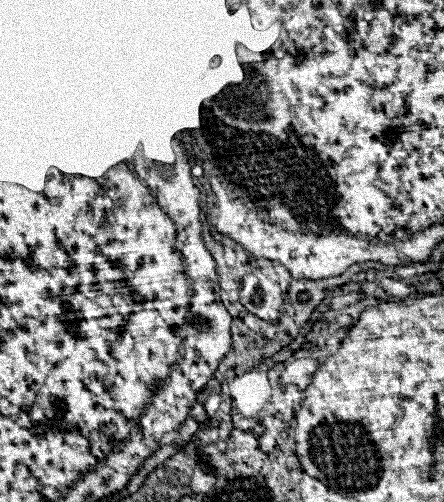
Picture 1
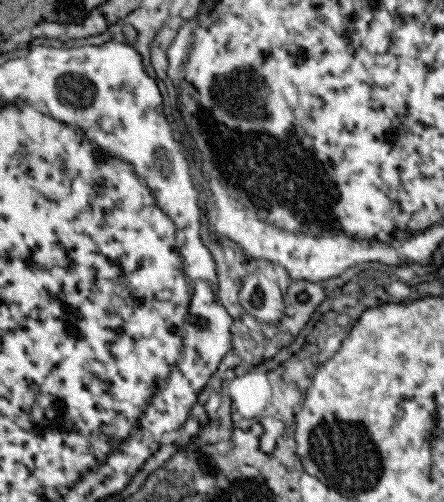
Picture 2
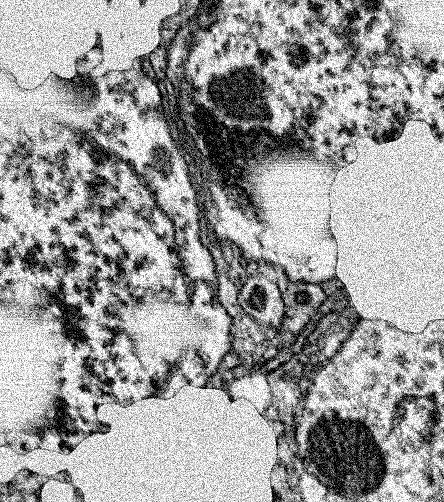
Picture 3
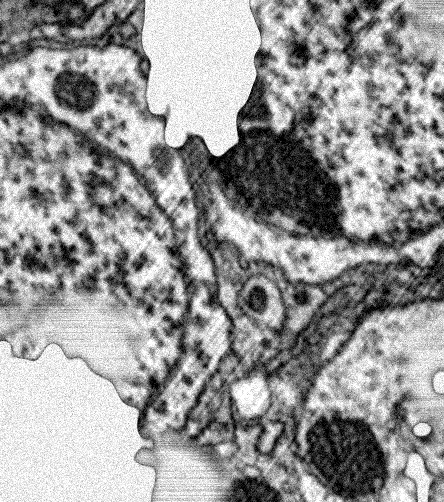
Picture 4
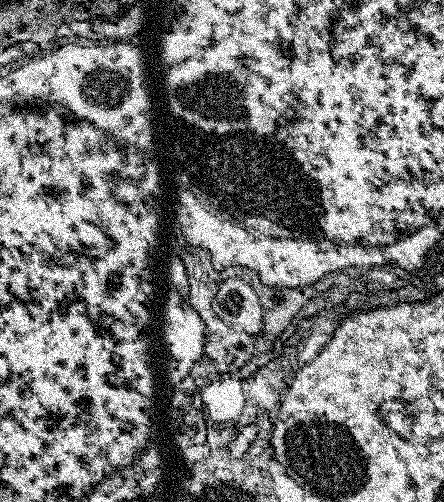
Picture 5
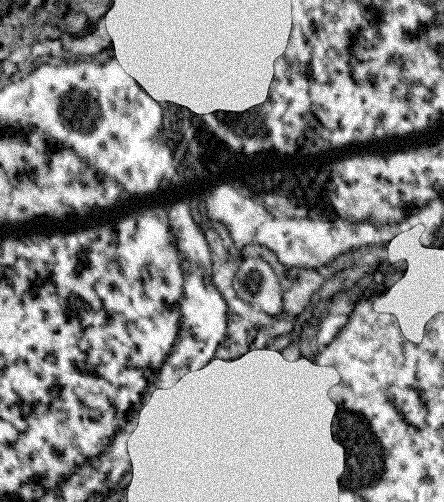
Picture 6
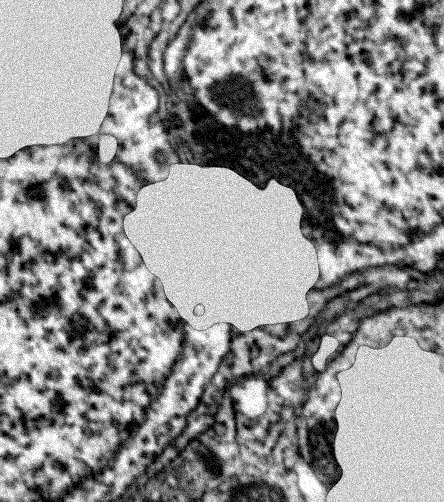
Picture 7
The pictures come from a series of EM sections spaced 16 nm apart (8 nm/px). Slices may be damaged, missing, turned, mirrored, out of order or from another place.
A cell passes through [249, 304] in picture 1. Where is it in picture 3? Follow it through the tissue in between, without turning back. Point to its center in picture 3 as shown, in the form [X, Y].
[262, 299]

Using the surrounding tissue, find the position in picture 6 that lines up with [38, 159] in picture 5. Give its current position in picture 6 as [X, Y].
[28, 188]

